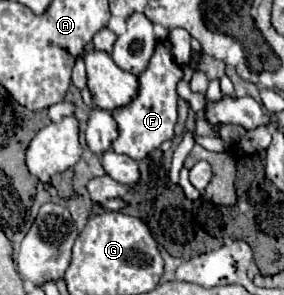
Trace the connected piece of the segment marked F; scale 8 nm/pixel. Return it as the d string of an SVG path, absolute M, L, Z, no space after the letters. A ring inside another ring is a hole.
M160 40L156 52L148 64L148 68L138 76L140 90L138 96L124 108L112 112L114 120L118 122L120 136L114 140L112 148L118 154L126 154L132 160L144 160L152 150L156 150L164 140L174 138L174 124L176 124L176 84L182 78L180 66L174 62L170 52L170 42Z

